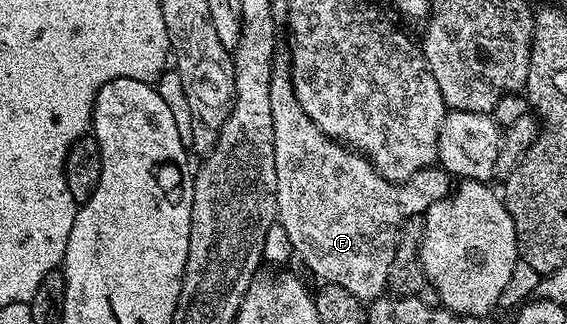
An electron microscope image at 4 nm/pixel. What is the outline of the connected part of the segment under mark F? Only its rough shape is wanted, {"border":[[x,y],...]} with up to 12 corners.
{"border":[[270,80],[276,217],[293,255],[362,300],[398,231],[450,193],[388,182]]}

